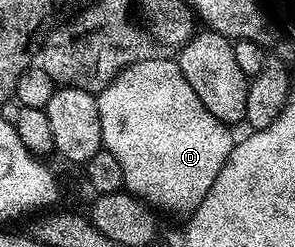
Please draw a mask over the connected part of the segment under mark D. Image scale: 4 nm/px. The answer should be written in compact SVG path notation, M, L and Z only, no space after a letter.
M174 59L140 61L119 73L108 86L97 92L96 98L100 109L100 129L122 165L125 190L151 205L197 207L208 189L212 189L212 181L216 181L220 169L224 169L236 135L230 132L233 130L227 124L204 109L204 101L196 97L196 89L188 85L188 77L184 77L177 62Z

